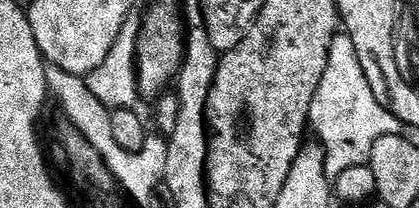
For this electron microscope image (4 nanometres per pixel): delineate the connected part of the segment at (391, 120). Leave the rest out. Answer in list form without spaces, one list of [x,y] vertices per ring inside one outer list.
[[[346,33],[336,35],[331,46],[325,77],[321,77],[321,85],[313,97],[309,127],[319,134],[318,142],[327,156],[327,174],[332,177],[354,166],[370,164],[373,145],[377,145],[381,137],[400,134],[399,118],[373,97],[365,69],[361,69],[361,61],[357,61],[357,48]]]

